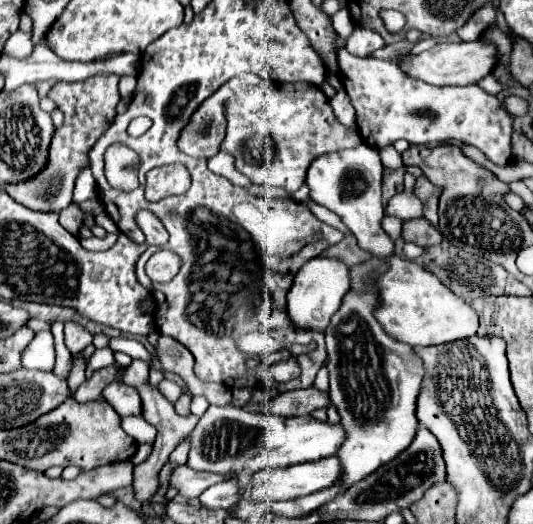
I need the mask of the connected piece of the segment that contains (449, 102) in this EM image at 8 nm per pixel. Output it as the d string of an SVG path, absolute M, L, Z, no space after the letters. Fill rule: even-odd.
M338 50L338 64L342 74L342 84L356 110L356 124L364 142L372 148L384 148L398 138L406 138L410 144L442 144L442 142L464 142L472 144L486 154L496 166L508 166L514 162L512 154L512 116L500 106L498 98L486 94L478 86L430 86L422 80L406 76L396 62L378 60L372 56L360 58L348 50Z

